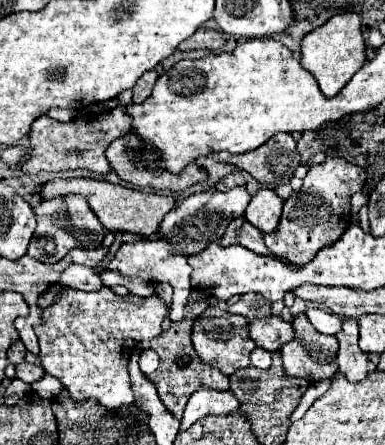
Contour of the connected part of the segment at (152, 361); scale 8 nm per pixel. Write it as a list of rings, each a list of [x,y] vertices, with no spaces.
[[[149,348],[149,350],[143,350],[141,352],[141,358],[139,358],[139,368],[145,376],[149,376],[151,372],[155,372],[159,366],[159,356]]]

